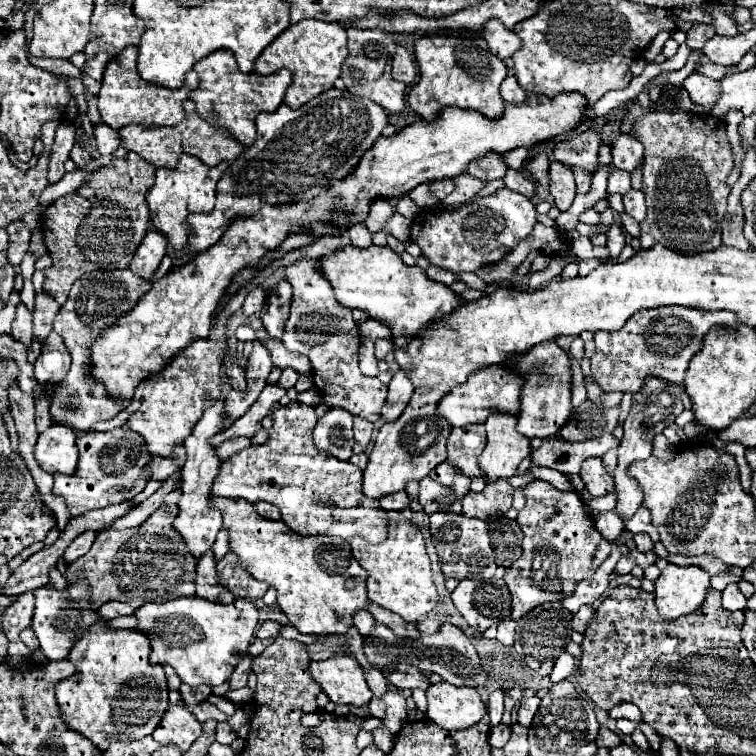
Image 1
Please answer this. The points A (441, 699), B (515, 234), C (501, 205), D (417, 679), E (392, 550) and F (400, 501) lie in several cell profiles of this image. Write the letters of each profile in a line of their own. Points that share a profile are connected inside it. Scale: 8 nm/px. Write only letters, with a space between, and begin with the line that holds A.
A
B C
D
E
F

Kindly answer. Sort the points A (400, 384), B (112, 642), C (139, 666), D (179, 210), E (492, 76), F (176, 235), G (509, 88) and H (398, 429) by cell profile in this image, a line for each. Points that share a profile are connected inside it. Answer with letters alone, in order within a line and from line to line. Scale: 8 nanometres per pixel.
A
B C
D F
E
G
H

